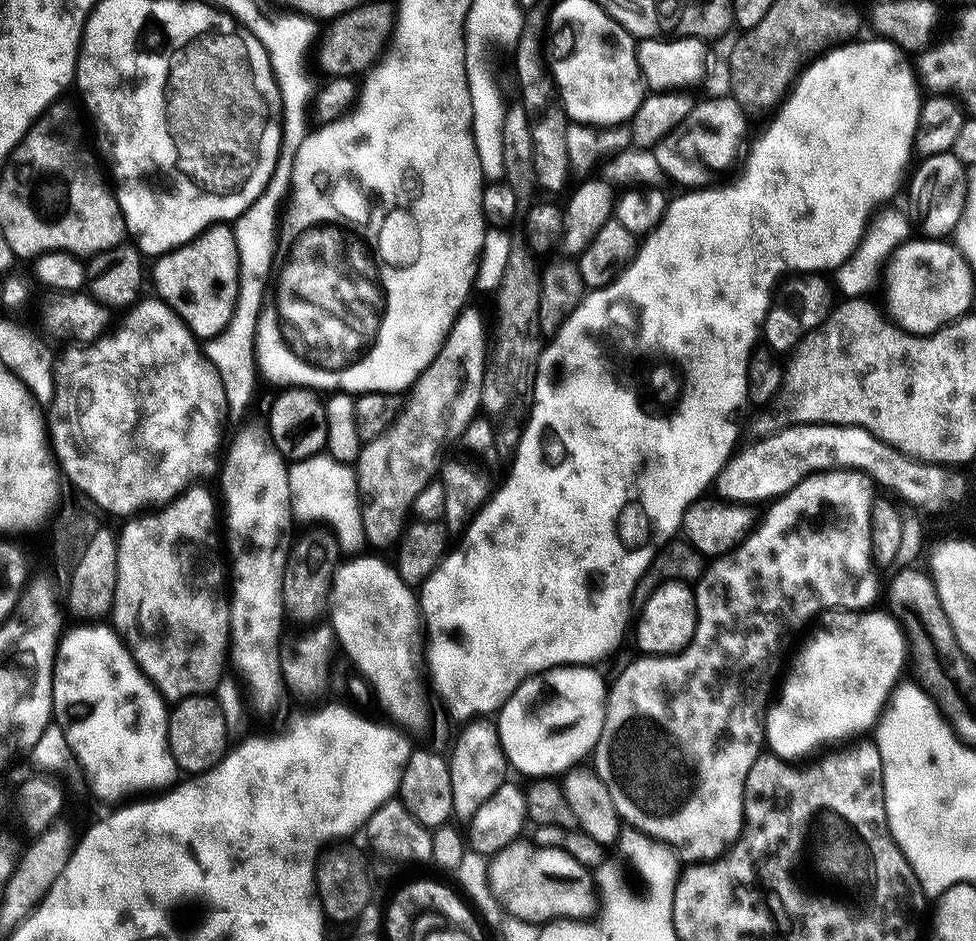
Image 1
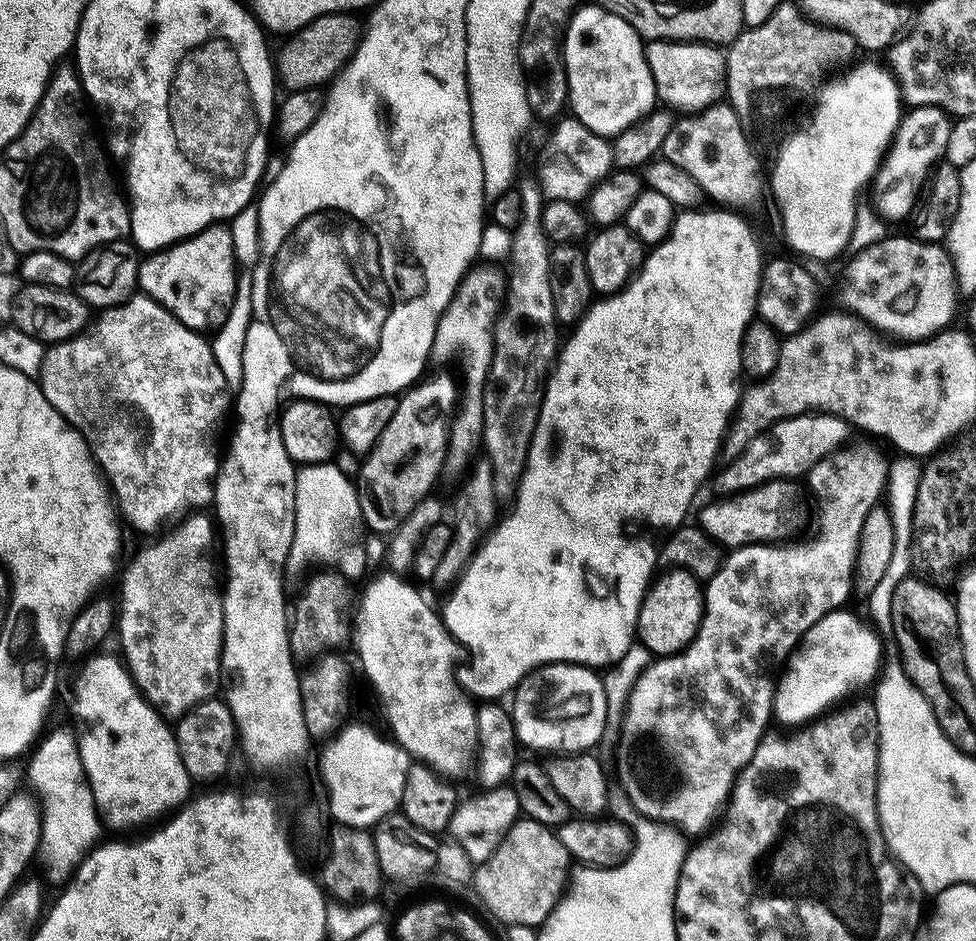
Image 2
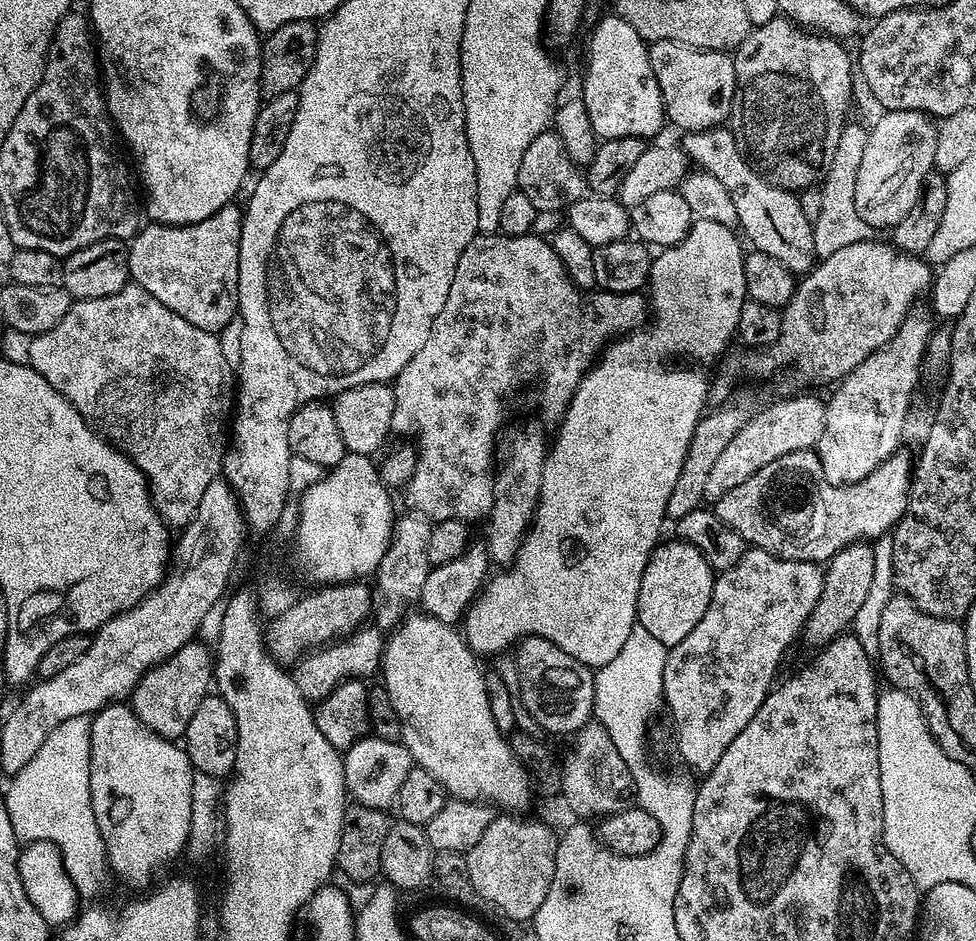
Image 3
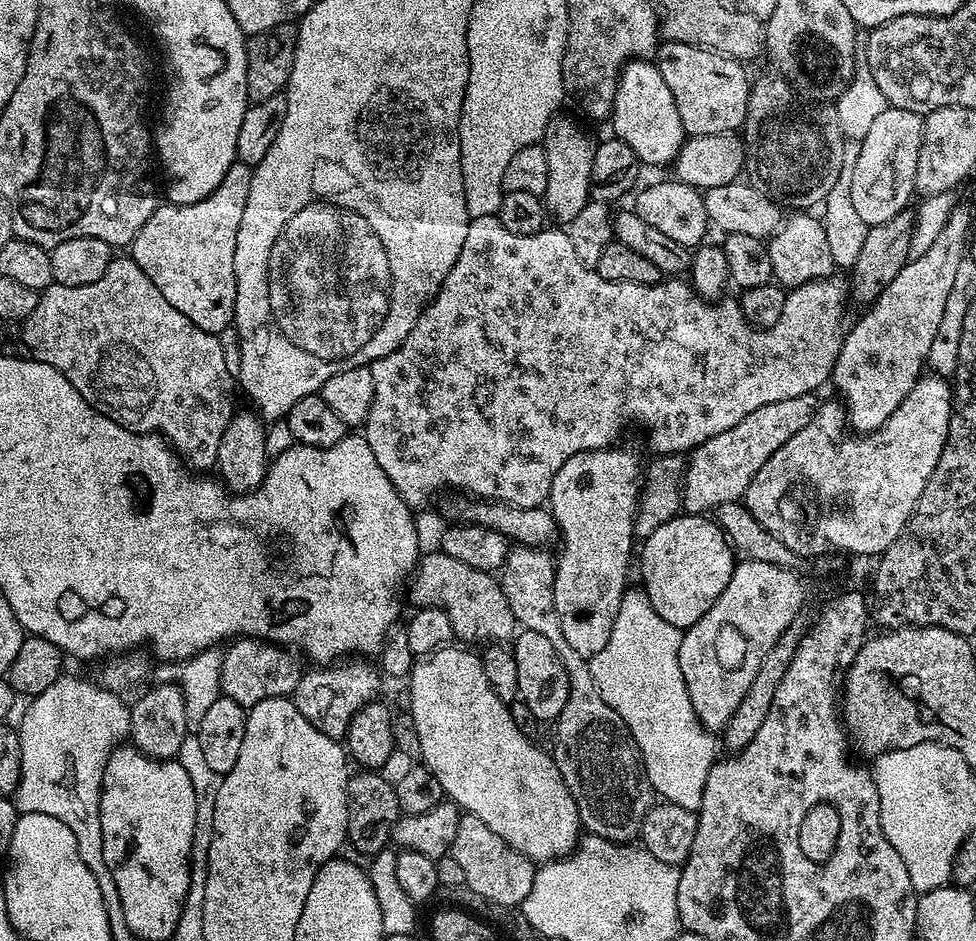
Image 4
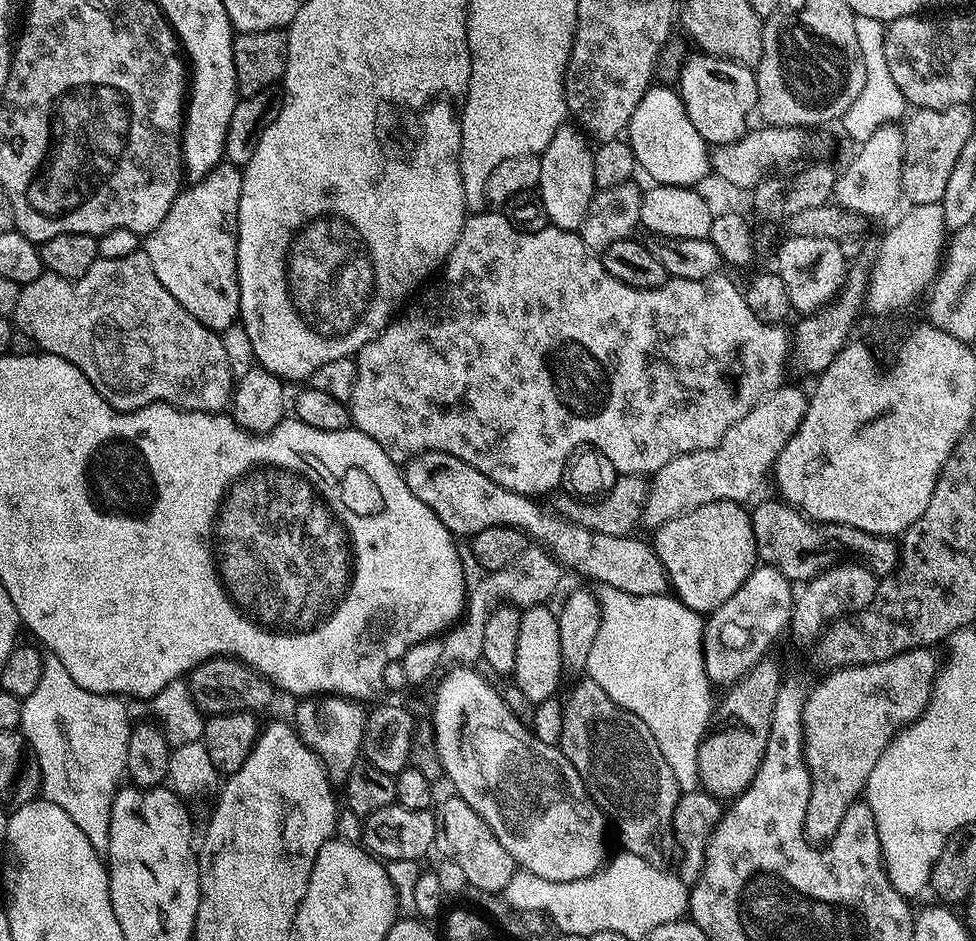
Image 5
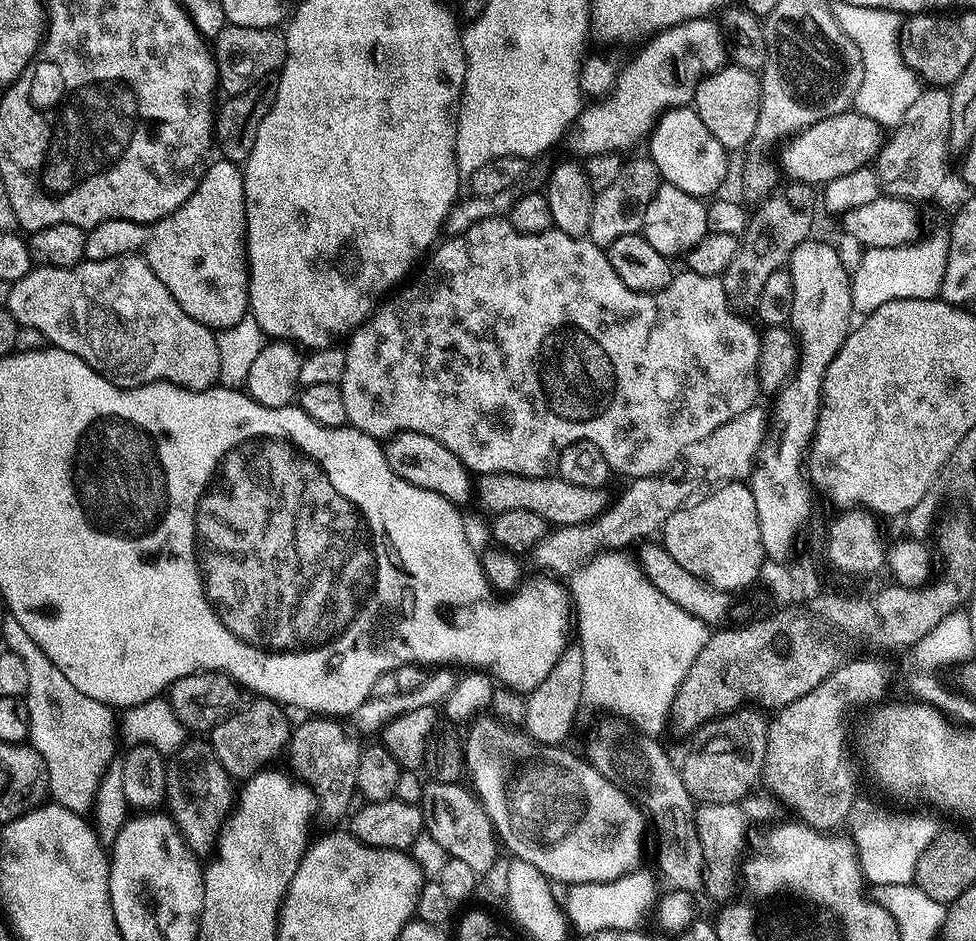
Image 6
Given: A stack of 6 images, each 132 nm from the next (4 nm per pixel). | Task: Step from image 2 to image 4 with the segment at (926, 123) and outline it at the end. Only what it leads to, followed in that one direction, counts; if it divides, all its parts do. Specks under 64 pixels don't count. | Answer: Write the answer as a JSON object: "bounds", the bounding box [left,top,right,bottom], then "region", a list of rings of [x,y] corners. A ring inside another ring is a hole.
{"bounds":[852,106,923,227],"region":[[[888,106],[874,118],[869,133],[859,141],[859,154],[854,166],[854,176],[852,176],[852,204],[869,227],[889,221],[890,218],[905,211],[909,205],[907,202],[912,194],[914,196],[917,187],[918,150],[921,149],[922,132],[923,119],[919,113]]]}

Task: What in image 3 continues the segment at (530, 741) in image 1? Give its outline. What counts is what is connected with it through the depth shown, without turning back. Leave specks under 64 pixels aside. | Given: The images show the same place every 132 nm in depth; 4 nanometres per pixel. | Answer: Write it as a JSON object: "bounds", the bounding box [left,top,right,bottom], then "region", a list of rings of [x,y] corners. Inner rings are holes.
{"bounds":[515,636,596,734],"region":[[[525,636],[515,652],[516,672],[520,675],[519,703],[546,731],[574,734],[593,719],[596,678],[589,665],[578,662],[578,658],[541,636]]]}

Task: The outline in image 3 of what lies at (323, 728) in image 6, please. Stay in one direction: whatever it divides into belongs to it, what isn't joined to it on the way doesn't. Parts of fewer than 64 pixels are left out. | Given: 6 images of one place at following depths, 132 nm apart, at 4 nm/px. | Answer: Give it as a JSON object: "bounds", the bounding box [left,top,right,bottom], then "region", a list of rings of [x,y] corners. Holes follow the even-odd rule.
{"bounds":[290,626,385,702],"region":[[[375,626],[359,628],[342,640],[313,648],[304,653],[295,664],[291,665],[290,675],[294,686],[309,702],[325,700],[339,684],[346,680],[369,678],[381,671],[384,662],[385,633]]]}

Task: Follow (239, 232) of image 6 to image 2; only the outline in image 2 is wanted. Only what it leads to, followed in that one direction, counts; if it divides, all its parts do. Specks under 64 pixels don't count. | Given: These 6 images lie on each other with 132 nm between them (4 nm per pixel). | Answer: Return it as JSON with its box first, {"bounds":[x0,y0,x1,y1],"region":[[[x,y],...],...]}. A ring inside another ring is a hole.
{"bounds":[138,222,238,329],"region":[[[217,222],[177,244],[145,255],[140,261],[138,288],[143,295],[168,308],[188,328],[219,329],[226,322],[236,297],[238,265],[231,227]]]}

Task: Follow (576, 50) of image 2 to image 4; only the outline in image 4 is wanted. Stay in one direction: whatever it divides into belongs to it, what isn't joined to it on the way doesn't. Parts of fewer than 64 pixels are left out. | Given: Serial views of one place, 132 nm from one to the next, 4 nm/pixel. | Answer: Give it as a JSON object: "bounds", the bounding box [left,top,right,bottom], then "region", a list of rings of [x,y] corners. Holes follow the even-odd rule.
{"bounds":[610,60,686,165],"region":[[[633,60],[620,73],[620,85],[614,98],[610,125],[615,139],[626,142],[639,158],[641,165],[668,164],[680,153],[686,133],[682,118],[678,118],[678,106],[674,106],[674,94],[662,79],[655,63],[648,60]]]}

